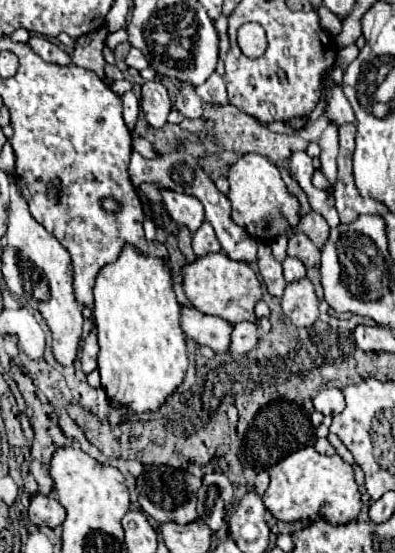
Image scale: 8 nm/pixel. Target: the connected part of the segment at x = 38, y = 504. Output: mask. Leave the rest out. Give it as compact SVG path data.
M35 495L31 497L31 505L29 505L29 519L33 525L37 527L59 527L65 521L65 509L61 507L61 503L53 497L43 497L43 495Z

